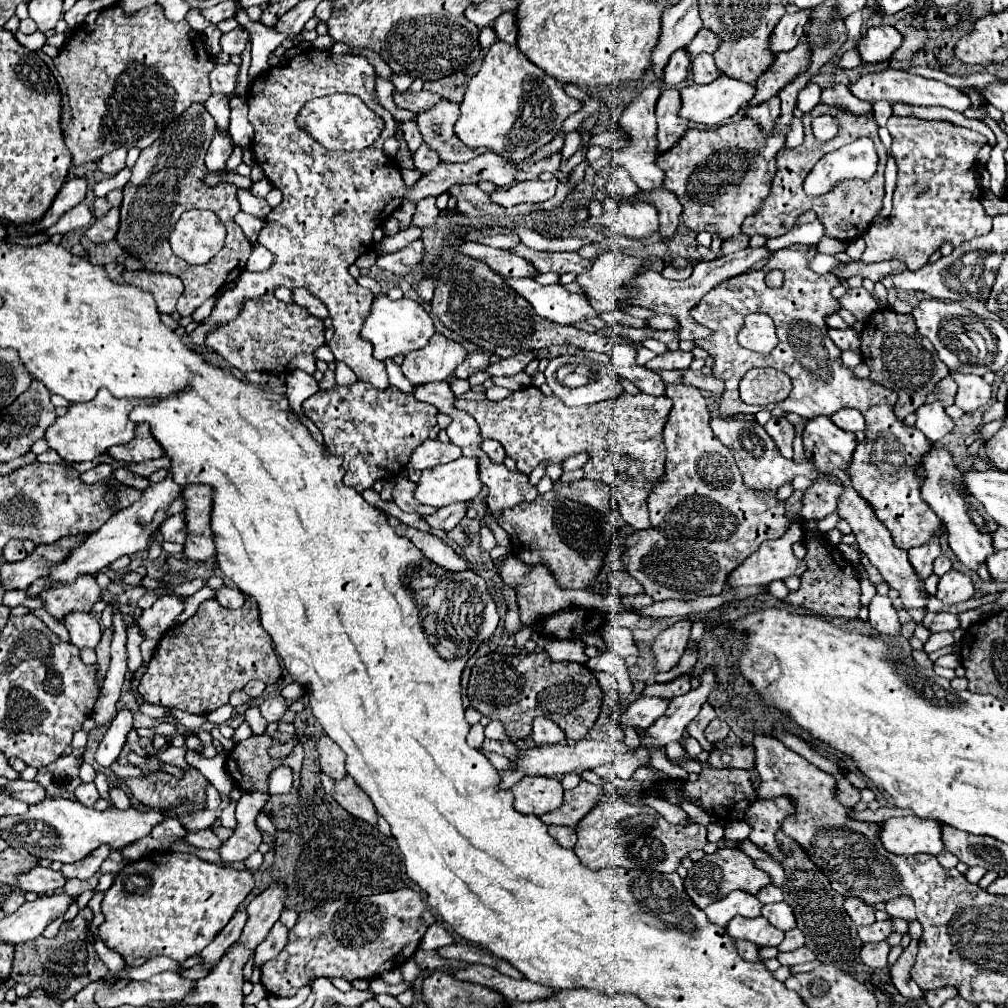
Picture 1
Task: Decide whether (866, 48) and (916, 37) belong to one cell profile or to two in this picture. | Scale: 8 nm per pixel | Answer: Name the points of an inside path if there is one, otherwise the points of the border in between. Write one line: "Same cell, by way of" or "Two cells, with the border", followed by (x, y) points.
Two cells, with the border (893, 57), (895, 50), (898, 50), (898, 47), (900, 47), (903, 41), (902, 34), (894, 26)

